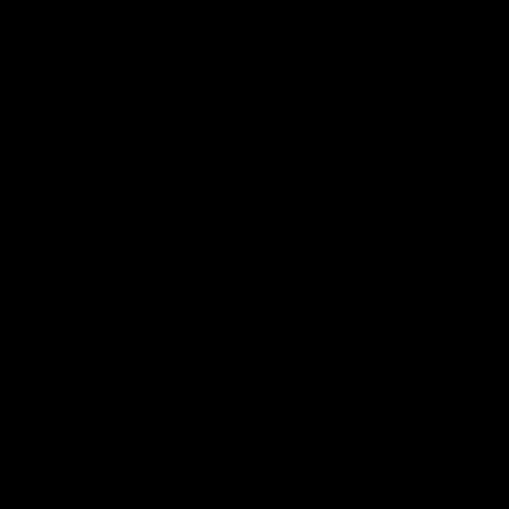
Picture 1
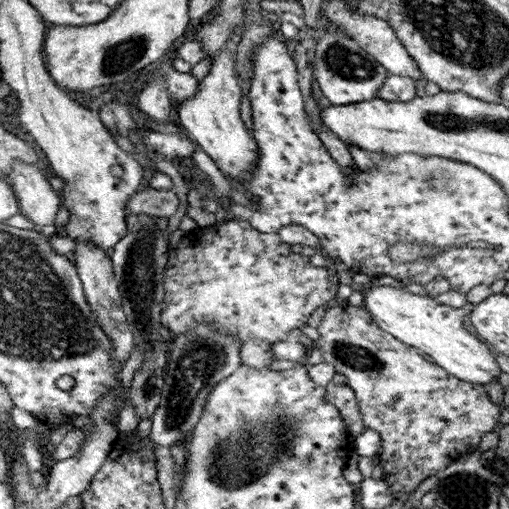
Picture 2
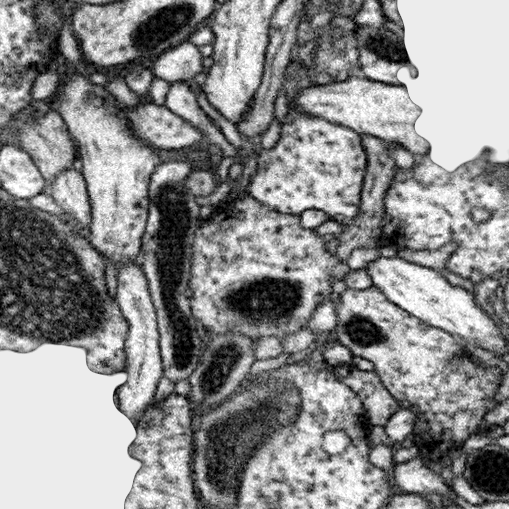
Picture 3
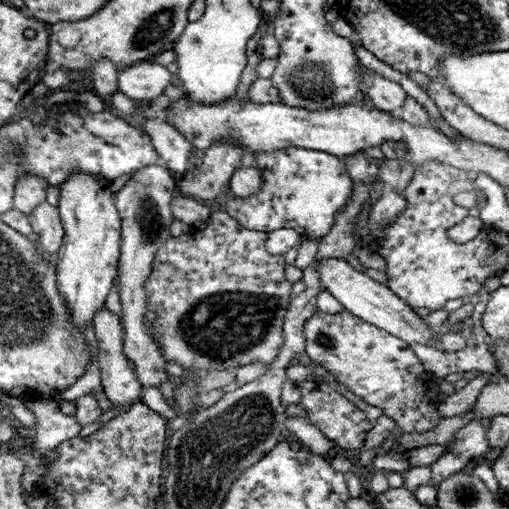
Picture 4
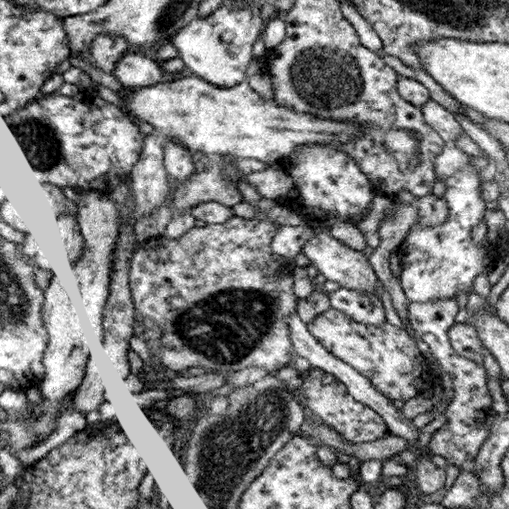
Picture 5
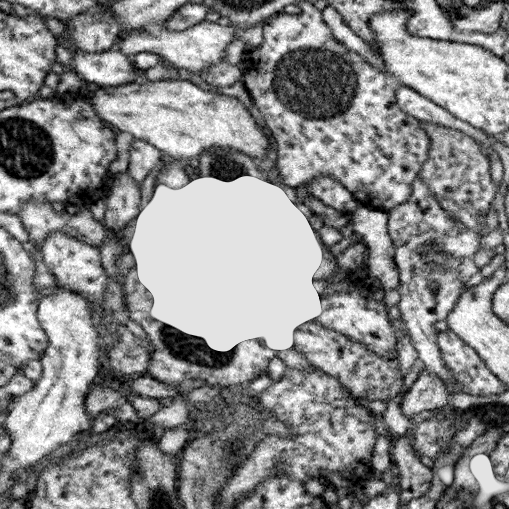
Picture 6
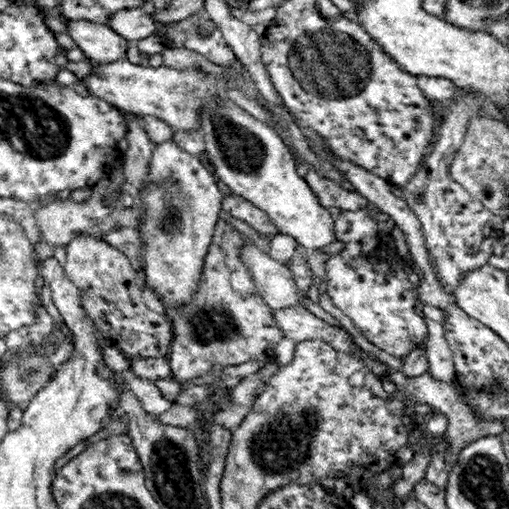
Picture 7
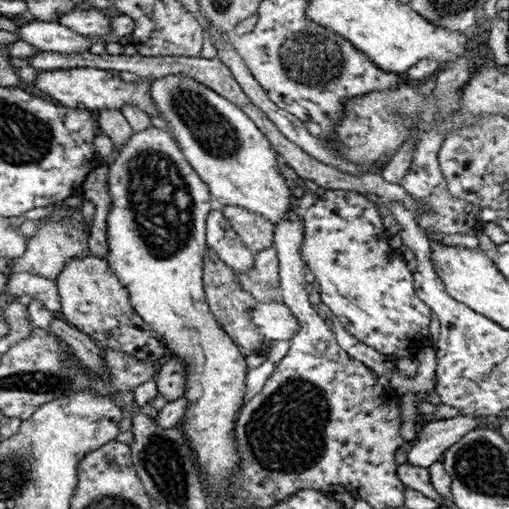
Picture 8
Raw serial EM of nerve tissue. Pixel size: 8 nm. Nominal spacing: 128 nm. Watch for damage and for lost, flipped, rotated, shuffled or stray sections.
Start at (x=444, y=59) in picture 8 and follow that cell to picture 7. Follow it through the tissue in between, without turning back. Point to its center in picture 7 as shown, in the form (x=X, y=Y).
(x=422, y=45)

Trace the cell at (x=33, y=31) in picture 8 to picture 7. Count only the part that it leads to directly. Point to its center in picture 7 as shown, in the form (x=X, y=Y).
(x=100, y=43)

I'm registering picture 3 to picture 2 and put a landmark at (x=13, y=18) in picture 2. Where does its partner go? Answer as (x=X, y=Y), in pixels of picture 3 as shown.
(x=39, y=0)

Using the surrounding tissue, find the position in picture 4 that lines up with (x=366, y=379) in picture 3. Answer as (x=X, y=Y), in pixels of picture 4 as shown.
(x=338, y=399)

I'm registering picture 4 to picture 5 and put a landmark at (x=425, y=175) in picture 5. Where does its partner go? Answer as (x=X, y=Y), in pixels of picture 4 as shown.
(x=409, y=182)

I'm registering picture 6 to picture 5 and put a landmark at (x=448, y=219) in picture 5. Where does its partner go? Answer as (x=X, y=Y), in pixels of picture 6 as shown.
(x=433, y=226)

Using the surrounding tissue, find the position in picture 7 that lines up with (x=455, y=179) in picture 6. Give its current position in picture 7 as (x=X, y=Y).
(x=470, y=159)

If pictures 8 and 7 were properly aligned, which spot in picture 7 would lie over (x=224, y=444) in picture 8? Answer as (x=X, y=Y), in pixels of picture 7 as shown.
(x=226, y=445)

